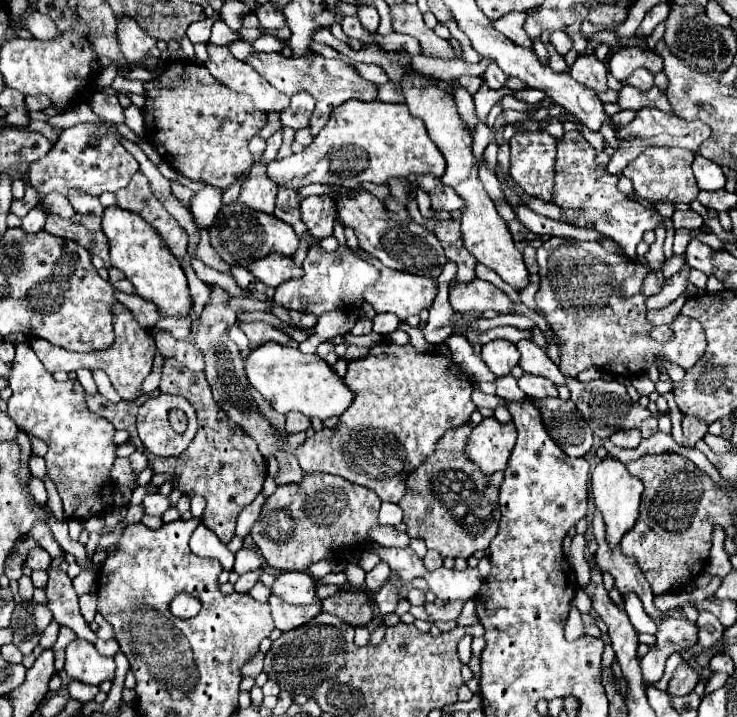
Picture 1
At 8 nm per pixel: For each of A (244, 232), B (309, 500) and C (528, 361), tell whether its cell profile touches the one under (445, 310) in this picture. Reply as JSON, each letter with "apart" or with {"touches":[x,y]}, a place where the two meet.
{"A":"apart","B":"apart","C":"apart"}

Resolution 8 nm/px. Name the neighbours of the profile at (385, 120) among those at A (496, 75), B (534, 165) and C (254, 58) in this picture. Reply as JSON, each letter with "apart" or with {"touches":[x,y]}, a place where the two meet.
{"A":"apart","B":"apart","C":{"touches":[340,105]}}

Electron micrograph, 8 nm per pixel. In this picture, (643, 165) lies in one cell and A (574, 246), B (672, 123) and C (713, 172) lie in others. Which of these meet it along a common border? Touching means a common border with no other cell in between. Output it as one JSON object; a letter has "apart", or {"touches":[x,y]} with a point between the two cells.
{"A":"apart","B":{"touches":[657,146]},"C":{"touches":[693,173]}}

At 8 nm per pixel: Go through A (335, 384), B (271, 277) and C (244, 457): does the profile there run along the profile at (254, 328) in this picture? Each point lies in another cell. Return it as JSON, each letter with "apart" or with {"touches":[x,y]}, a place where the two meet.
{"A":{"touches":[281,343]},"B":"apart","C":"apart"}

